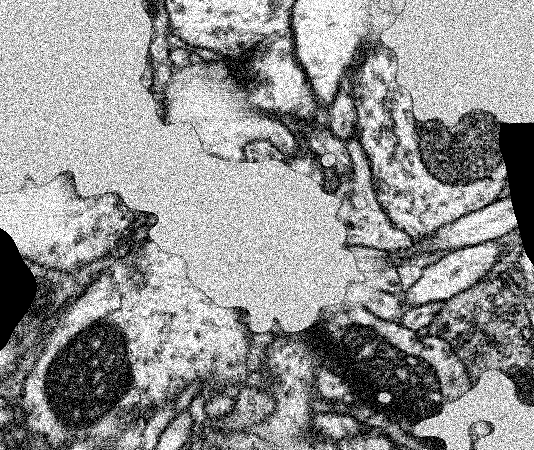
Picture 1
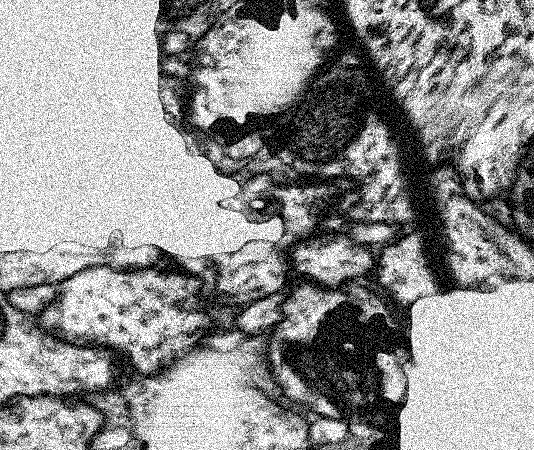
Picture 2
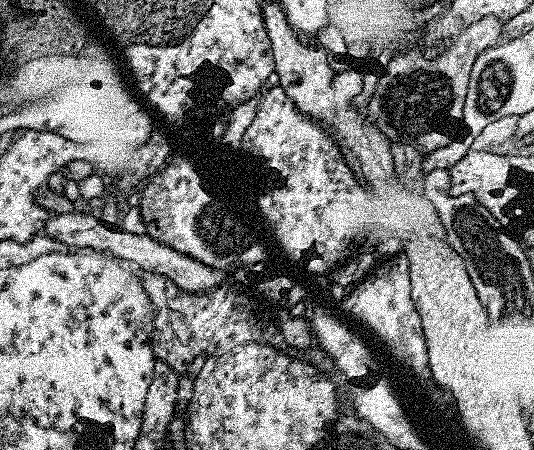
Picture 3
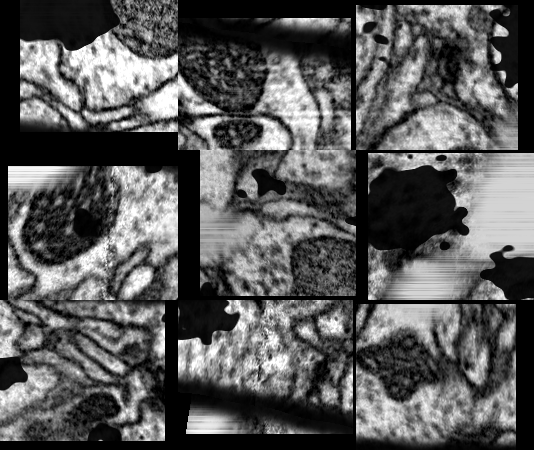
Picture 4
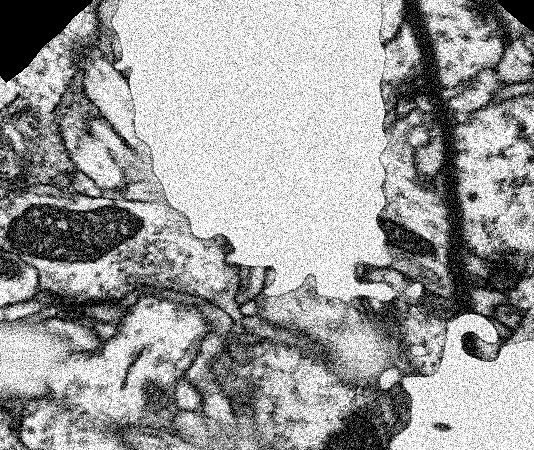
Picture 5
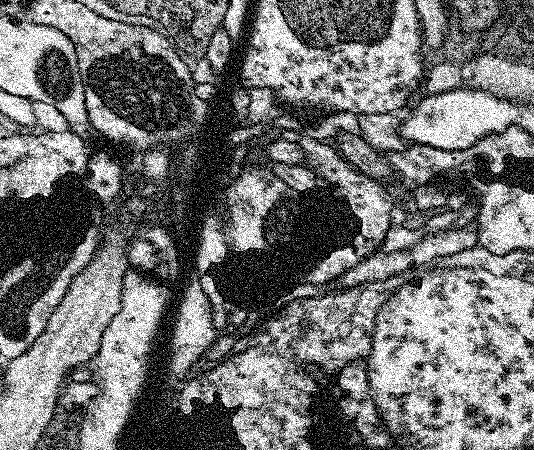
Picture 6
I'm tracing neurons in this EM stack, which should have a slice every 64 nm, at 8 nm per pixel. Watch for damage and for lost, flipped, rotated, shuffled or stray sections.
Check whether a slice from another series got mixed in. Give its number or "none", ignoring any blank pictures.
2

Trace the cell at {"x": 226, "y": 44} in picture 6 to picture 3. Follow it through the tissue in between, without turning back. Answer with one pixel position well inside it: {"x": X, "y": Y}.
{"x": 331, "y": 39}

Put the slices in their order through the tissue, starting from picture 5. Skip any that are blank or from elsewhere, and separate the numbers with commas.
5, 1, 4, 6, 3

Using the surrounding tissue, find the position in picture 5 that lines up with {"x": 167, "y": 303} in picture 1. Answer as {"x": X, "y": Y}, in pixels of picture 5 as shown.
{"x": 319, "y": 368}

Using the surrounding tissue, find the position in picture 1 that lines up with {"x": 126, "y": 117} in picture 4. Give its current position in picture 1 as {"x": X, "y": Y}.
{"x": 456, "y": 241}

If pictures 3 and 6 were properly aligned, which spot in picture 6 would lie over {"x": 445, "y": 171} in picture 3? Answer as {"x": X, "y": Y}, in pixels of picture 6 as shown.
{"x": 102, "y": 157}

